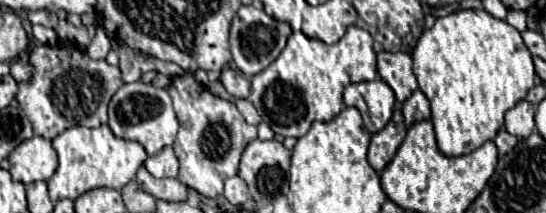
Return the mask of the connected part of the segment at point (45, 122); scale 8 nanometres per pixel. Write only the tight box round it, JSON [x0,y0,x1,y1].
[16,46,122,140]

